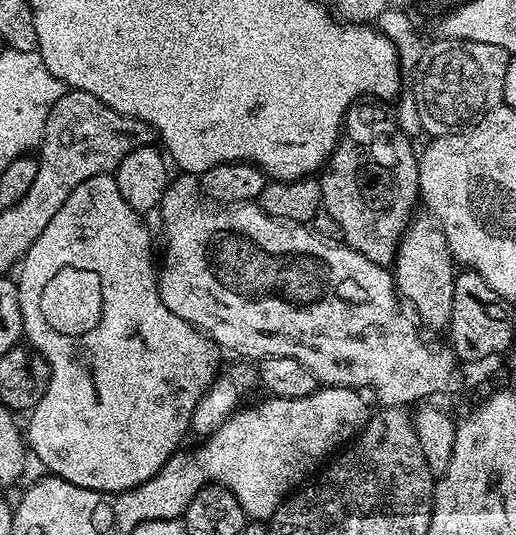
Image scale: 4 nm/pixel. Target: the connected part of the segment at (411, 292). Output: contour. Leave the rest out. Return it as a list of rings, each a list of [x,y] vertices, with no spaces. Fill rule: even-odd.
[[[428,214],[419,216],[410,219],[409,228],[397,247],[397,258],[391,265],[391,271],[402,301],[416,313],[420,323],[424,327],[426,324],[429,328],[444,329],[451,318],[455,261],[436,220]]]

